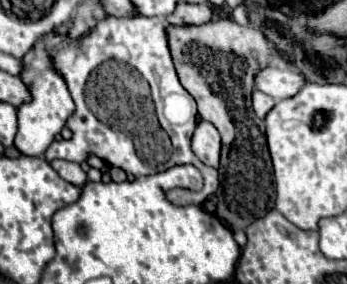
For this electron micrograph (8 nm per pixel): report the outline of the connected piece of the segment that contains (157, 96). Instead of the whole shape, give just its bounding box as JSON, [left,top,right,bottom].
[45,17,219,205]

